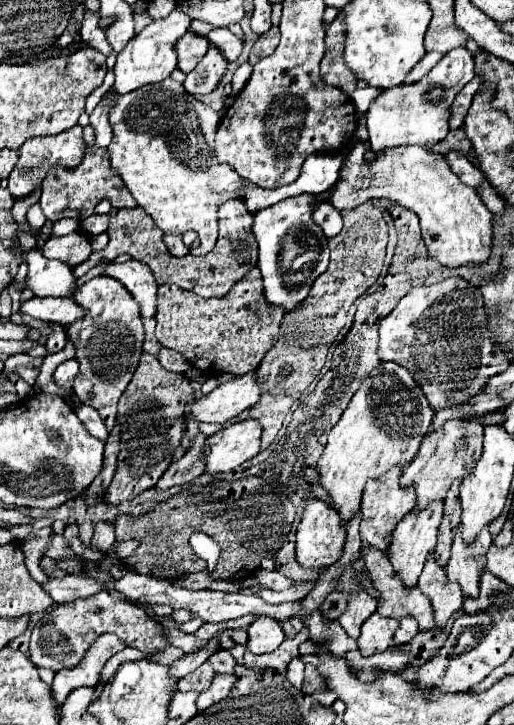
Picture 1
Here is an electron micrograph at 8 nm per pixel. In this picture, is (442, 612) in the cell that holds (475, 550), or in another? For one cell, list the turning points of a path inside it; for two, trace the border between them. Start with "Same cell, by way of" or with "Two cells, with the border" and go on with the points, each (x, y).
Two cells, with the border (444, 568), (446, 574), (448, 575), (448, 578), (451, 580), (451, 583), (457, 582), (460, 585), (460, 588), (462, 589), (464, 596)

